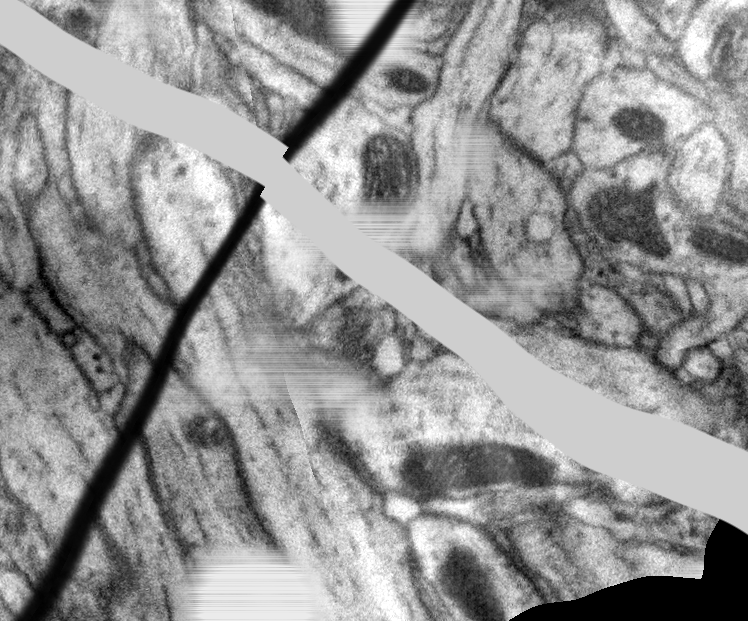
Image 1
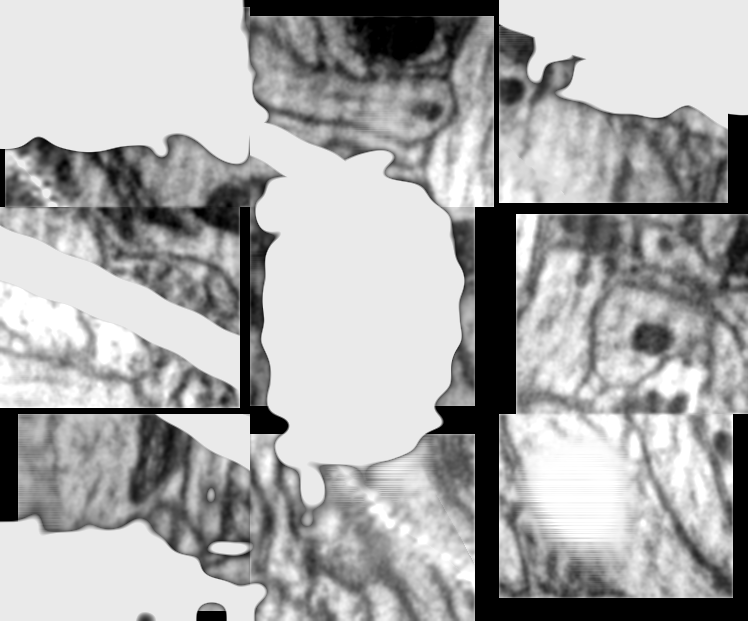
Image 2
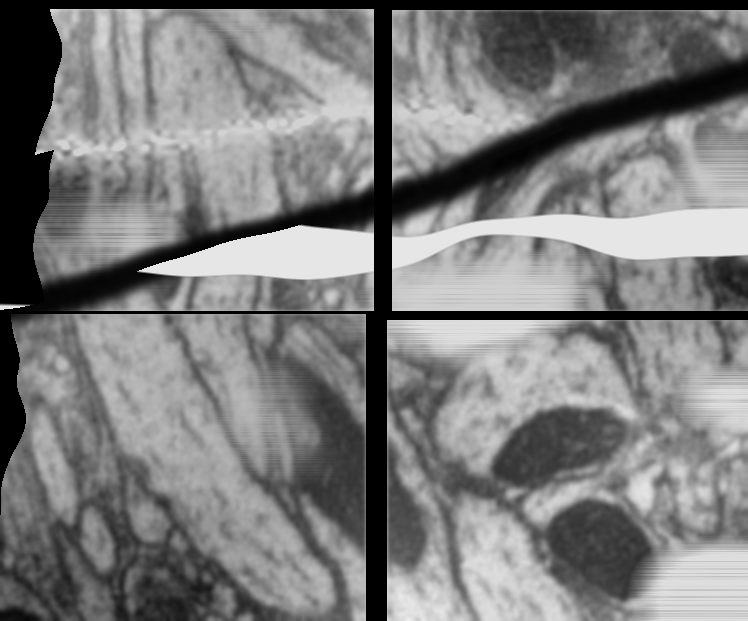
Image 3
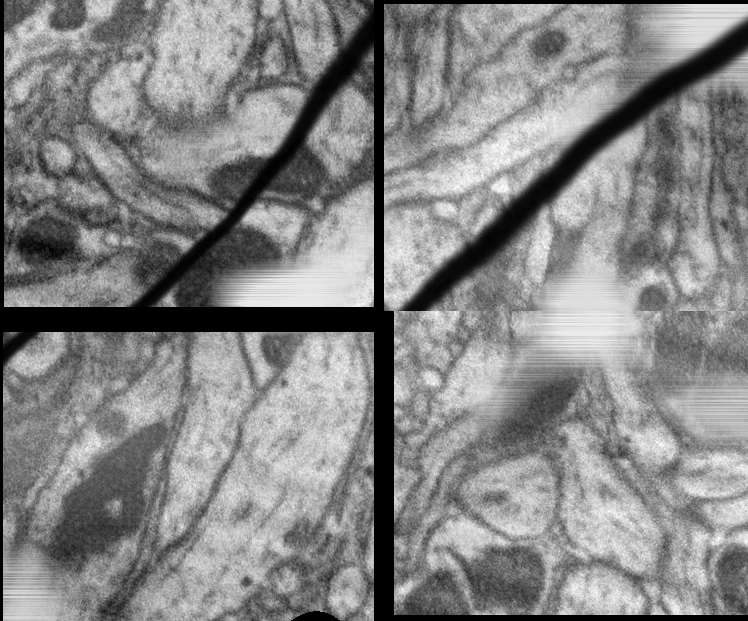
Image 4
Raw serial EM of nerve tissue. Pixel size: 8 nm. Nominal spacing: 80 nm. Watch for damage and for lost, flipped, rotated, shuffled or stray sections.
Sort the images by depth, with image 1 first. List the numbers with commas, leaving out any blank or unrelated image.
1, 2, 4, 3

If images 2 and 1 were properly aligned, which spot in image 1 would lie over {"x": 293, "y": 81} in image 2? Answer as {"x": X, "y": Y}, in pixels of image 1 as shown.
{"x": 339, "y": 58}

